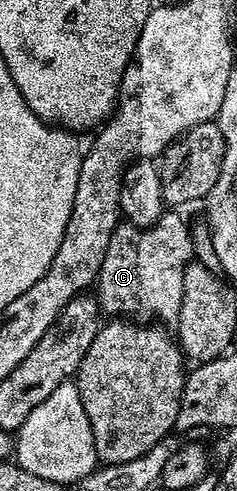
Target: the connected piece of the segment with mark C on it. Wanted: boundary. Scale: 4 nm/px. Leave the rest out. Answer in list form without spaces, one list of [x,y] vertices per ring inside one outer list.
[[[175,209],[164,210],[163,216],[151,227],[135,227],[123,221],[115,228],[97,280],[99,309],[104,316],[124,315],[135,321],[178,324],[181,293],[185,293],[185,269],[195,254],[191,227],[178,213]]]

